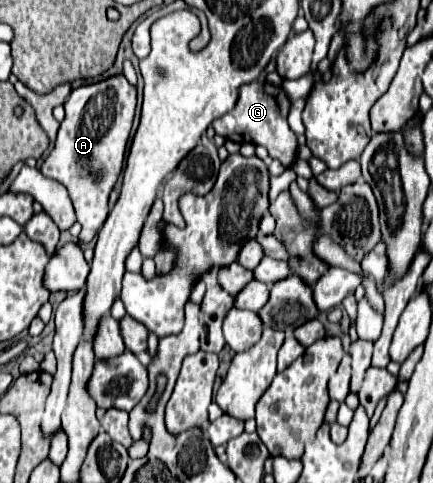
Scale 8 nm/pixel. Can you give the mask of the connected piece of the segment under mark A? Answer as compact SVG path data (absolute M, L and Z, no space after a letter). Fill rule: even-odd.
M113 75L101 83L81 85L73 89L65 101L65 119L61 121L57 143L43 161L41 173L67 187L77 221L83 225L79 241L91 241L107 219L107 199L123 167L135 103L137 87L131 85L123 75ZM99 171L103 173L103 179L101 183L95 183L95 173Z

